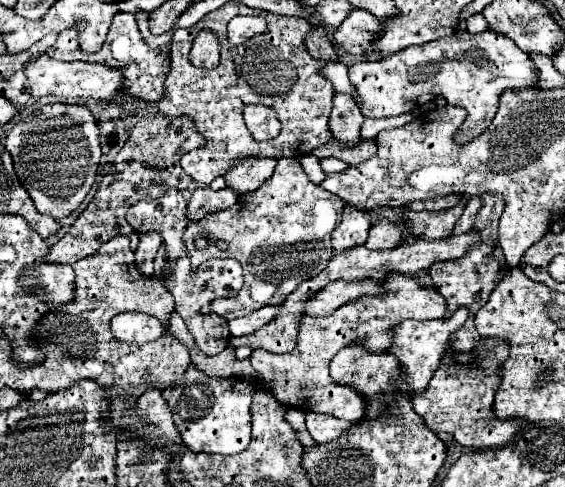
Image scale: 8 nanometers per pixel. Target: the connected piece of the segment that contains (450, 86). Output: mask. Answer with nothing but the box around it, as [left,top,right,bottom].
[349,30,539,142]

